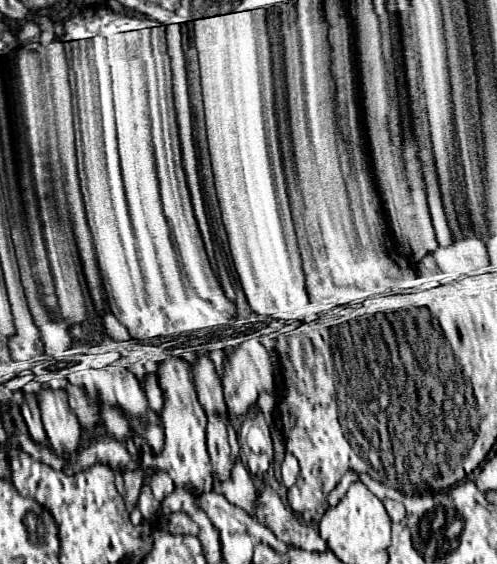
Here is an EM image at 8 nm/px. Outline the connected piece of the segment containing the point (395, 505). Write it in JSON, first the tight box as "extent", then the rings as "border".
{"extent":[383,498,405,522],"border":[[[383,498],[383,504],[385,504],[385,510],[391,518],[391,522],[401,522],[405,518],[405,506],[401,502],[395,502],[395,500],[389,500],[389,498]]]}

